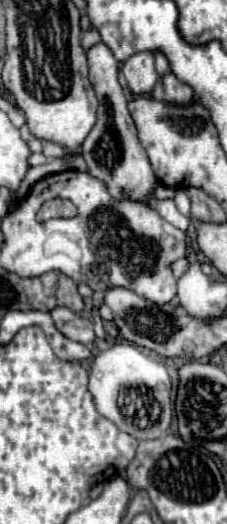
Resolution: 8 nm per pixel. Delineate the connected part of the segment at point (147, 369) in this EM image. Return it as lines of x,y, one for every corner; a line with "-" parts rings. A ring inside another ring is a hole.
116,343
116,345
100,351
90,365
88,391
94,399
96,409
104,417
114,421
120,431
124,431
136,439
156,439
156,437
166,435
166,431
170,427
170,419
172,419
172,409
174,409
174,403
170,399
170,377
166,373
166,367
160,361
146,357
142,351
138,351
136,345
-
130,391
136,391
138,395
146,393
154,399
154,403
158,403
160,411
158,411
158,417
154,417
152,427
138,427
138,423
132,417
124,415
124,409
120,407
120,395
124,397
124,393
128,395

